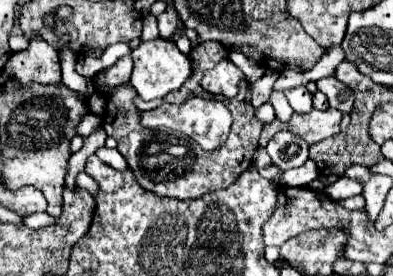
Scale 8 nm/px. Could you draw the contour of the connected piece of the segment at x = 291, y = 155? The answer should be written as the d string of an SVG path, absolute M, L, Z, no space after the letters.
M279 131L267 145L267 153L271 155L273 163L285 171L299 167L309 157L309 145L307 141L295 137L291 131Z

